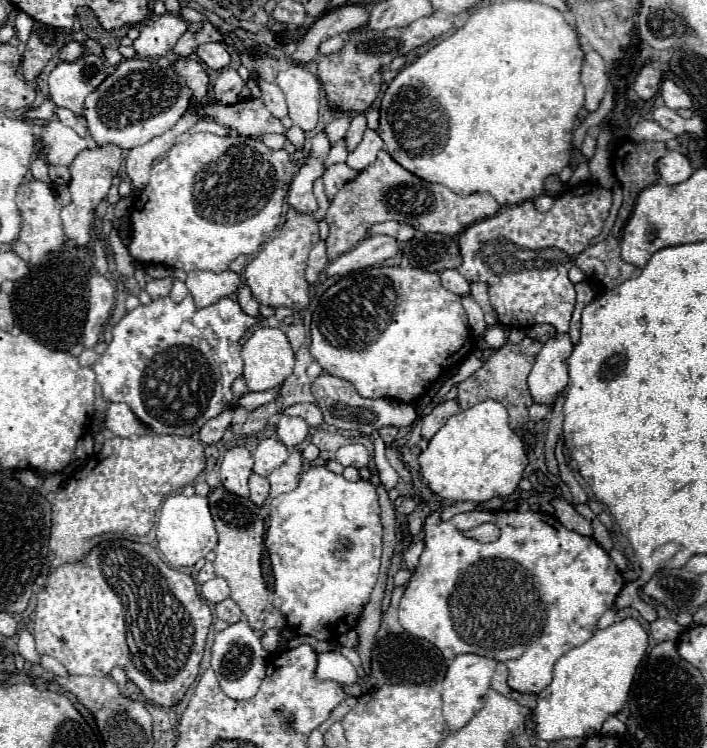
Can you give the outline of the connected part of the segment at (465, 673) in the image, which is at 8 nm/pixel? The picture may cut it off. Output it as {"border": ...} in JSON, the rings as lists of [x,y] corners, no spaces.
{"border":[[[460,654],[454,658],[454,662],[448,666],[446,678],[442,682],[442,702],[444,702],[444,720],[452,732],[466,726],[472,716],[482,708],[486,700],[486,692],[490,688],[490,680],[496,670],[496,660],[476,656],[476,654]]]}

